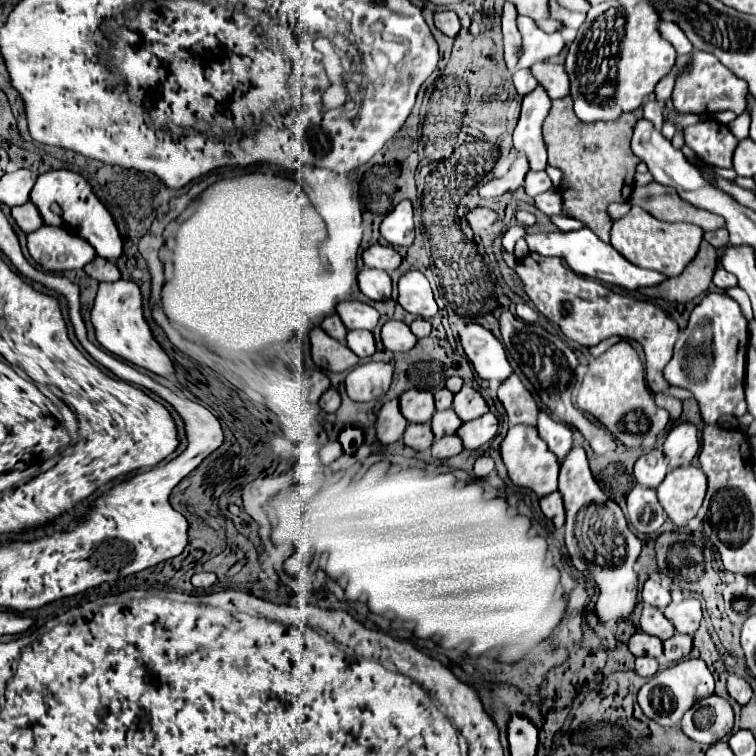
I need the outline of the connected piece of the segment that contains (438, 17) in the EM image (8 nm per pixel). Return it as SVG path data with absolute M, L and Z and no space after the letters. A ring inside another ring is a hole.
M440 12L440 14L434 14L434 24L440 32L444 32L446 36L454 38L460 30L460 22L458 22L458 16L454 12Z

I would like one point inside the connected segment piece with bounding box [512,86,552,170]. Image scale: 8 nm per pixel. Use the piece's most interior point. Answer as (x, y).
(527, 137)

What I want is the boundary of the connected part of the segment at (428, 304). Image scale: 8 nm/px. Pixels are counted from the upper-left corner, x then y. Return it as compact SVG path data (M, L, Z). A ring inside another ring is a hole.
M410 270L398 280L398 302L400 306L420 318L432 318L438 312L430 282L418 270Z

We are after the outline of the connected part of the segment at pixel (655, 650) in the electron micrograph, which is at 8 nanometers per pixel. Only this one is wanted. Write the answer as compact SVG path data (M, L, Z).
M636 632L628 640L628 648L634 656L654 656L654 658L662 656L662 640L656 636L648 636L644 632Z

